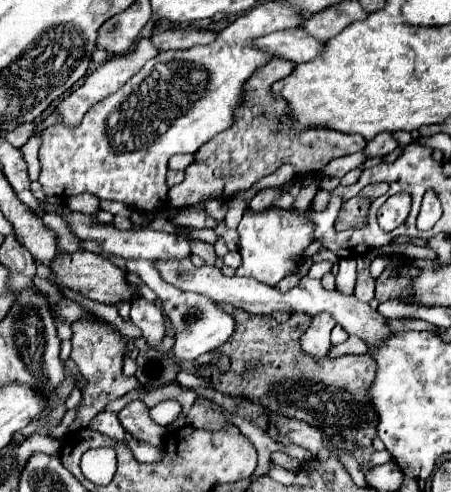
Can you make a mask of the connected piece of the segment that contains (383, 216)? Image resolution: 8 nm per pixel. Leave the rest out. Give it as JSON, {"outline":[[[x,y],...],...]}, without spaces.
{"outline":[[[398,192],[390,196],[378,210],[378,224],[382,230],[394,230],[402,224],[402,218],[408,218],[410,212],[410,194]]]}

